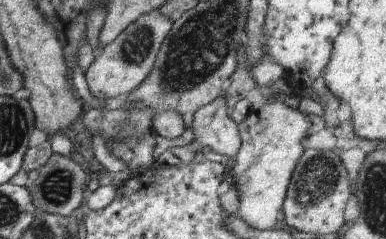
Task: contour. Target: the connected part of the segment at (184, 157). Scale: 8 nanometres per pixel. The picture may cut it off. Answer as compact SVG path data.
M223 94L215 97L193 114L189 128L193 134L191 143L185 146L166 144L166 147L181 163L188 163L197 152L208 146L212 152L227 157L230 165L238 152L240 139L236 124L228 113Z

